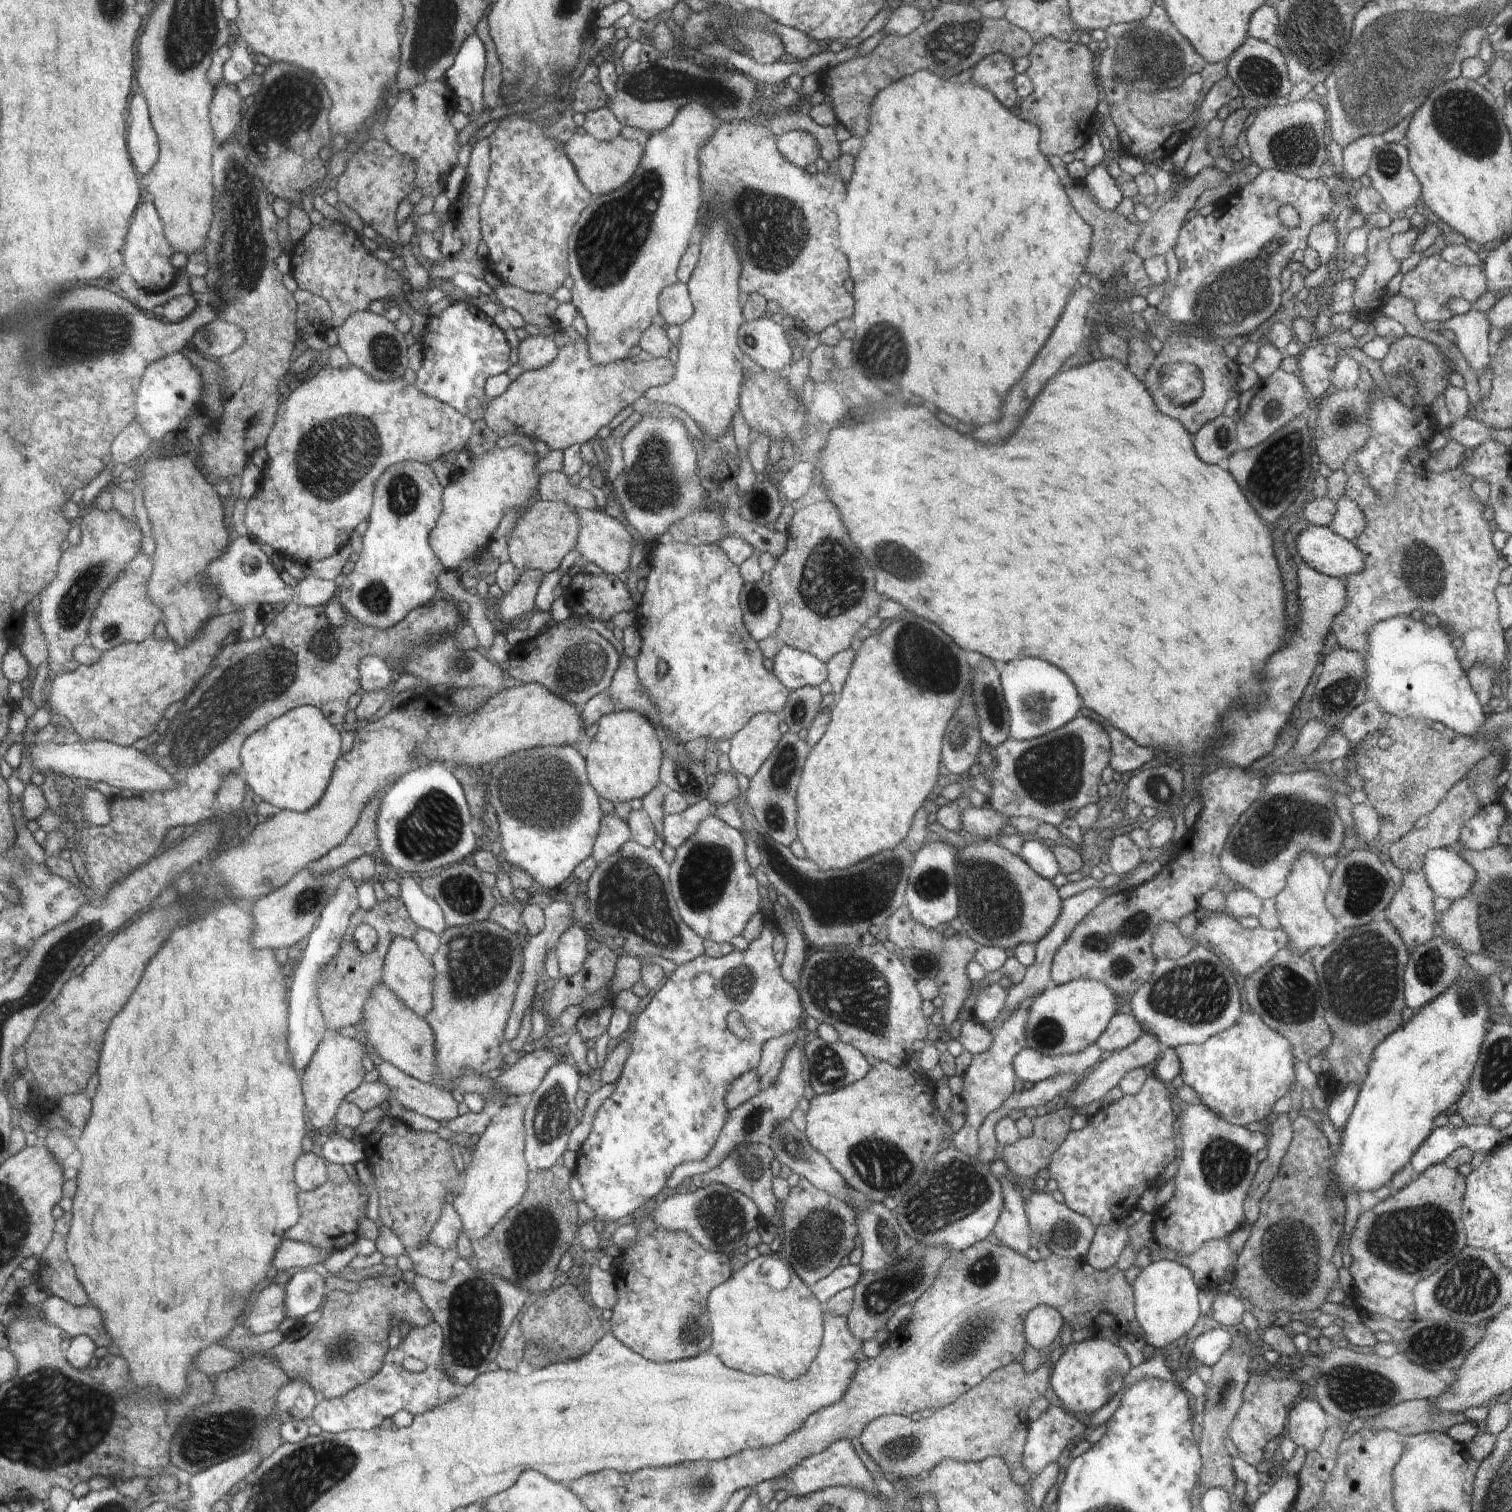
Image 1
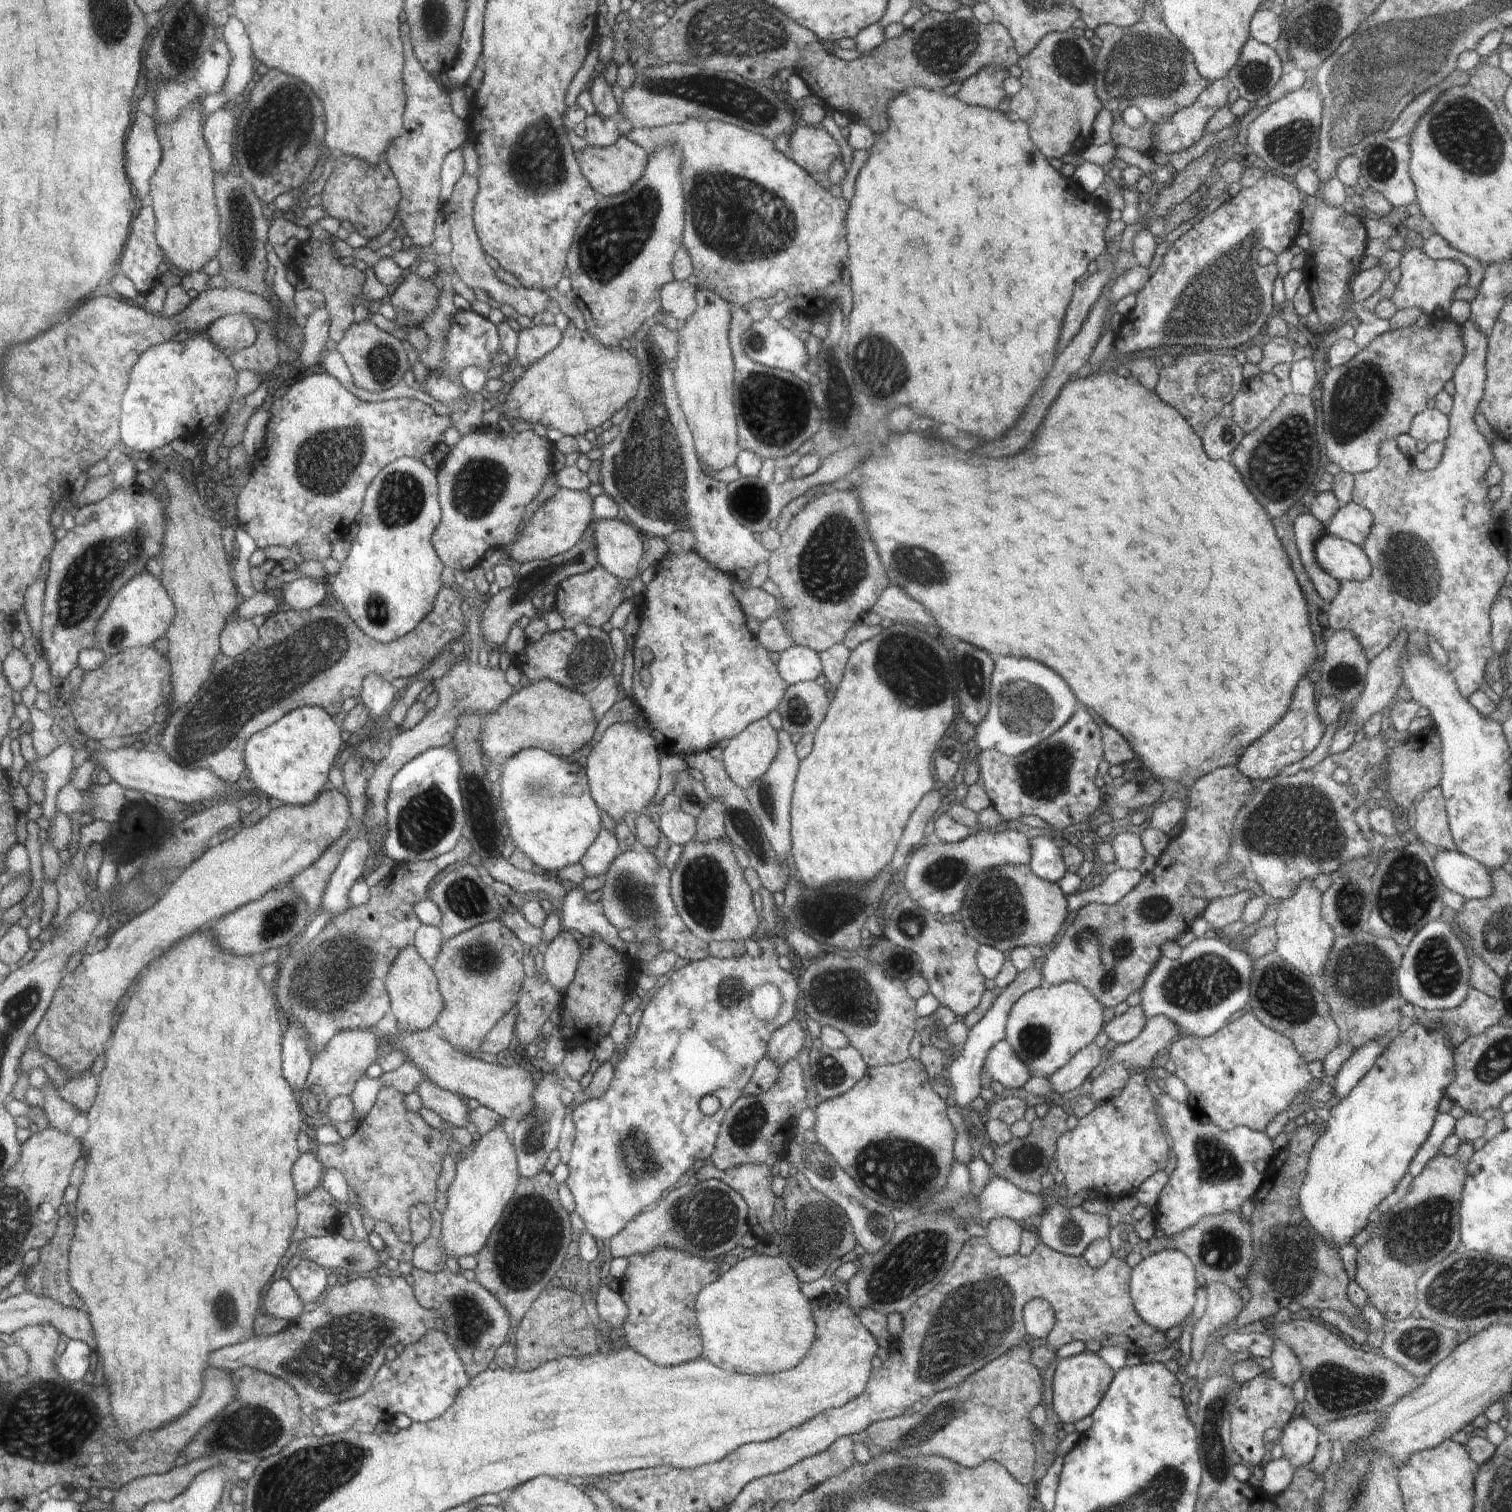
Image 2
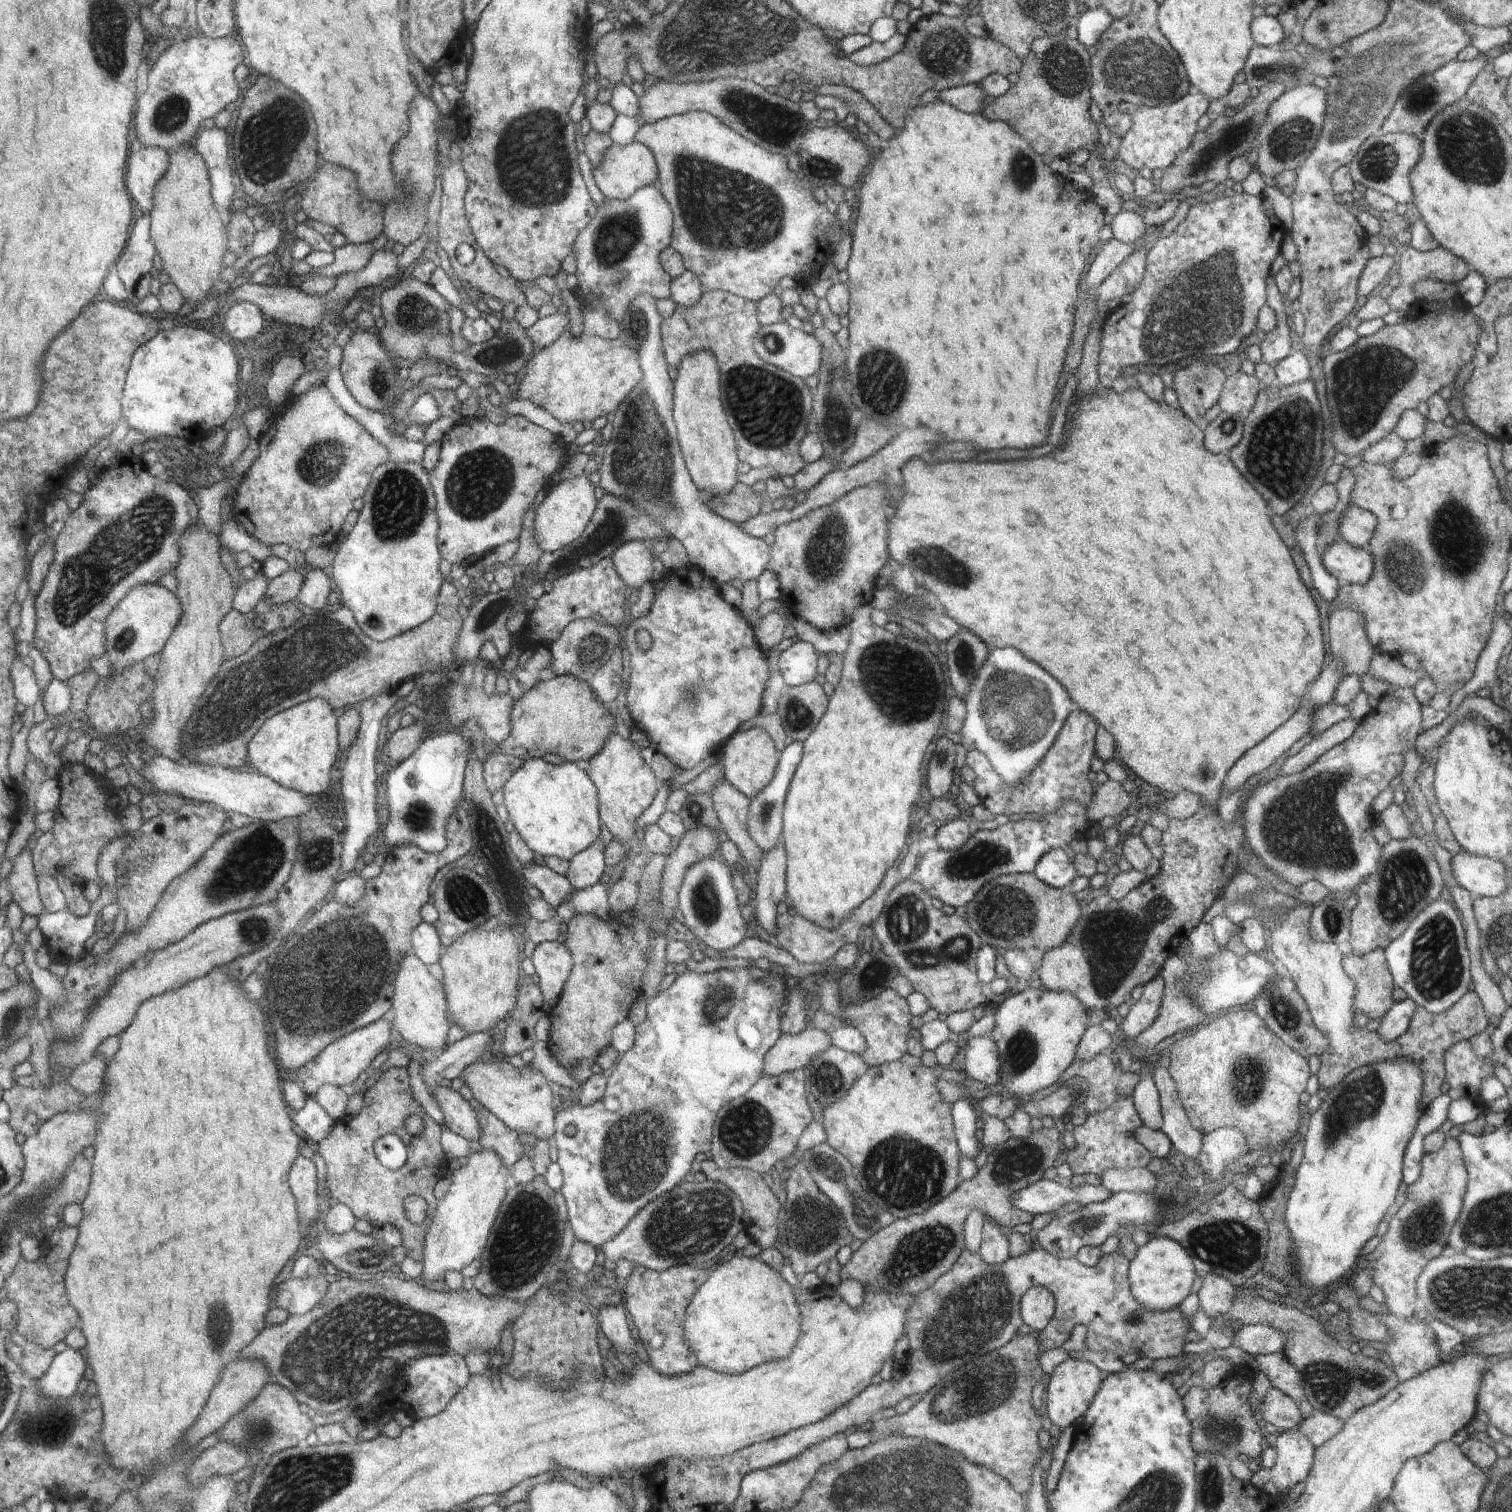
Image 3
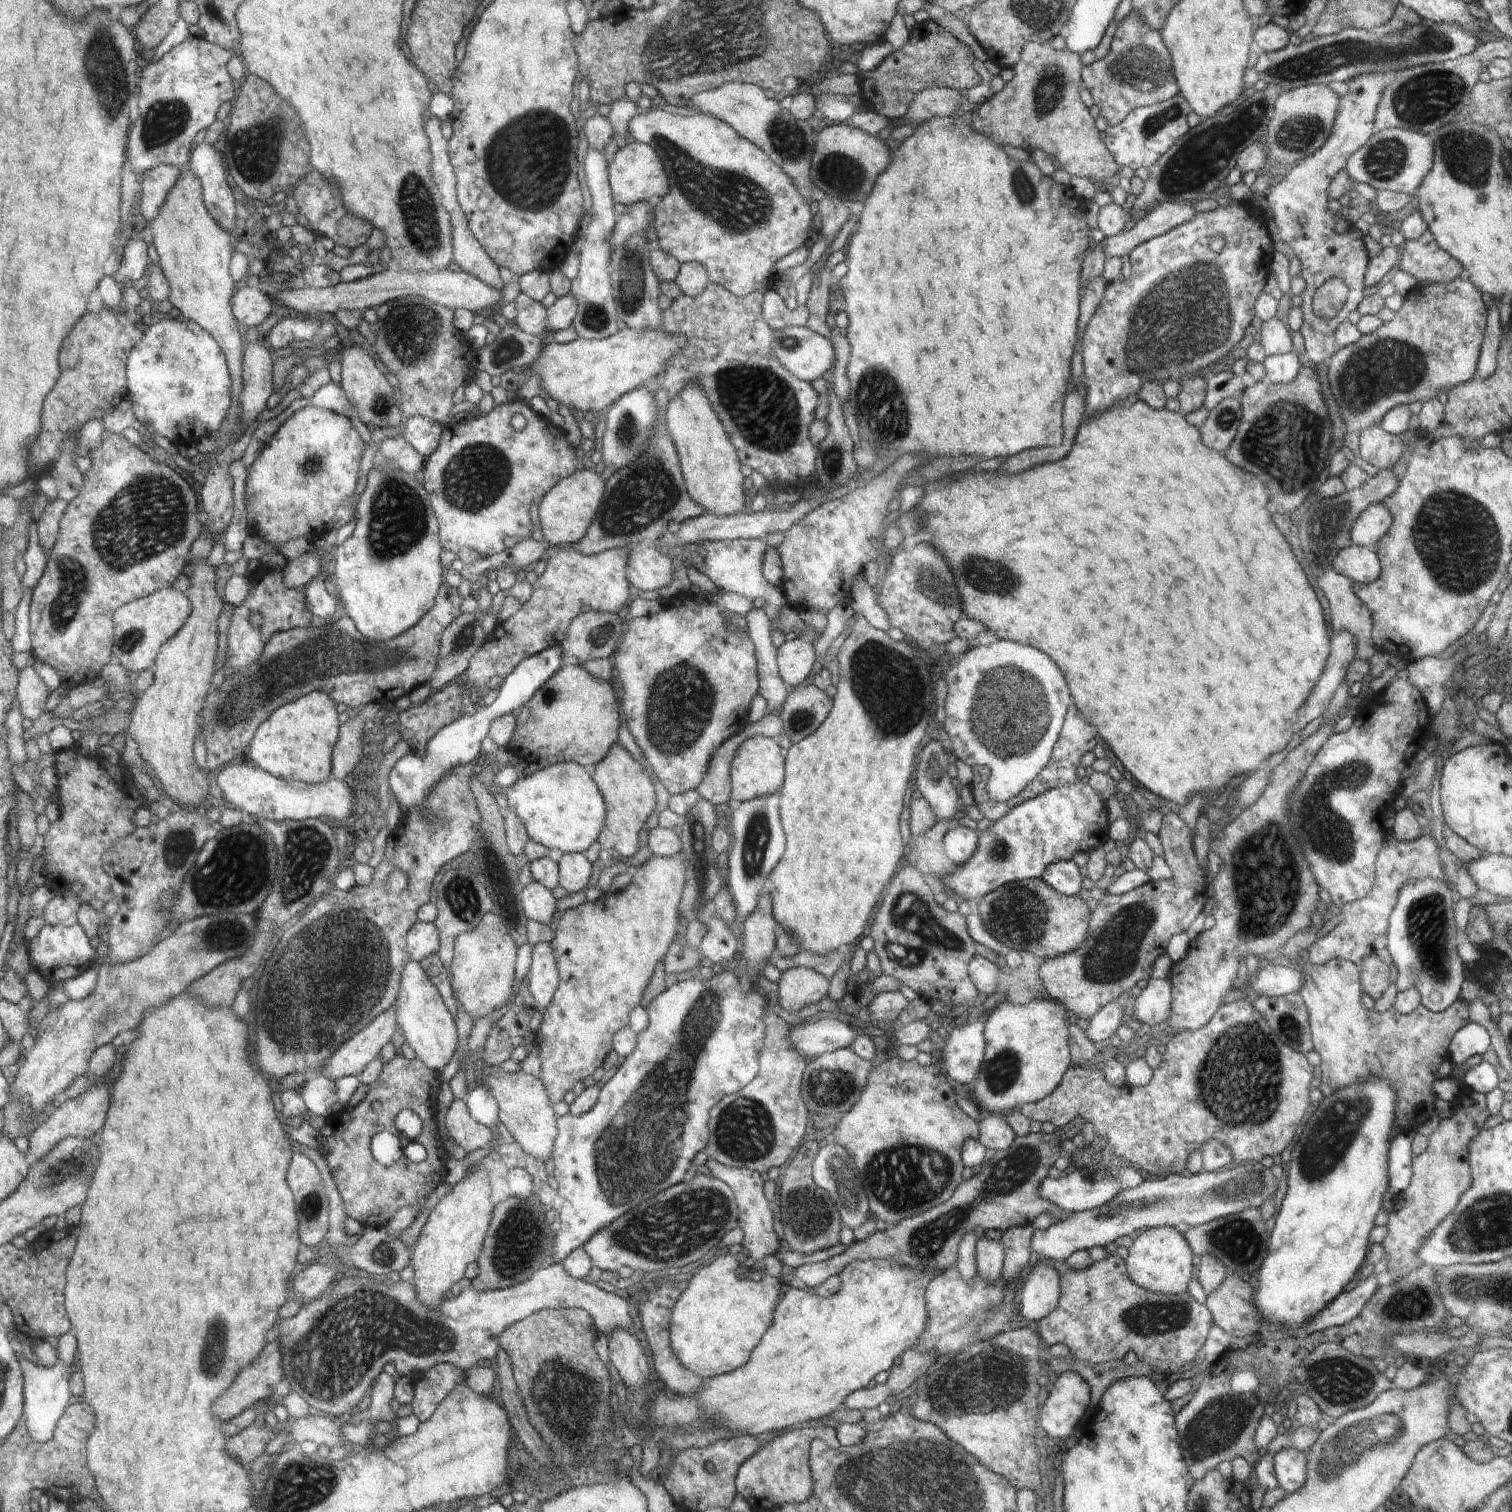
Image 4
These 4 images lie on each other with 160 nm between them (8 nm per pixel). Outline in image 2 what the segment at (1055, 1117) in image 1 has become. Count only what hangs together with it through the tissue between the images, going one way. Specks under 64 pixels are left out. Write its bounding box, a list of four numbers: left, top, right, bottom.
[990,1104,1068,1194]

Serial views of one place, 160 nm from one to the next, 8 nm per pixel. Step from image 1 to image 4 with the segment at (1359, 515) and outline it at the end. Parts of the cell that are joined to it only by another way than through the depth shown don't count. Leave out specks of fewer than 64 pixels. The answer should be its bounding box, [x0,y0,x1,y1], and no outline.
[1351,503,1392,549]

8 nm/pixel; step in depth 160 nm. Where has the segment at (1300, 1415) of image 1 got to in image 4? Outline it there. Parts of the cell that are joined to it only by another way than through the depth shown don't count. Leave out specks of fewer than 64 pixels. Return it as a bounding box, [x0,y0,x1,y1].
[1274,1449,1307,1493]

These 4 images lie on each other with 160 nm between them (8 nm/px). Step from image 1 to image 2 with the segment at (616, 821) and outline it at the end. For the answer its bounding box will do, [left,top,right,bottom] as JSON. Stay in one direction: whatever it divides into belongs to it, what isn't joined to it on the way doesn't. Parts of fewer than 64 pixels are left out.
[580,829,618,877]

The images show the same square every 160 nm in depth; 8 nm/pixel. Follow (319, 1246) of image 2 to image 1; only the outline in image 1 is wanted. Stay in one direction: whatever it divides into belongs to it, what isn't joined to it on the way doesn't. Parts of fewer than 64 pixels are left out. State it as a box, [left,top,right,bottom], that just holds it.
[272,1239,328,1271]

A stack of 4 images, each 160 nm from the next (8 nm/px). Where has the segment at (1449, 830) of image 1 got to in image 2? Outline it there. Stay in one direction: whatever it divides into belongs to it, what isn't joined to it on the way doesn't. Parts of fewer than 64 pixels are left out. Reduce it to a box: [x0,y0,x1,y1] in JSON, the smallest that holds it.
[1411,786,1456,851]

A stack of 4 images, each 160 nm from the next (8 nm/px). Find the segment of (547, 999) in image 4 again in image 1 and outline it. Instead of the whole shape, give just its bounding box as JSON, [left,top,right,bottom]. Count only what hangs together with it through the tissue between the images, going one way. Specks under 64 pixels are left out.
[554,925,588,977]

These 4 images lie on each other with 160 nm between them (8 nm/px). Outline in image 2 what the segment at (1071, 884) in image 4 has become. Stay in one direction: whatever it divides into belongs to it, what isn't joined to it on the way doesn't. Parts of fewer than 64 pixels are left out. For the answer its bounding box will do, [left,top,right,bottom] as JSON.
[1029,835,1066,883]

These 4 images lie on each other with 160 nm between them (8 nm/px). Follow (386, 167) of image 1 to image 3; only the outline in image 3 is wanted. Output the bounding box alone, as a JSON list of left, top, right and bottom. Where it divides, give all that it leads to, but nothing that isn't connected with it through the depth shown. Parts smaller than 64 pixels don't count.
[299,162,384,245]

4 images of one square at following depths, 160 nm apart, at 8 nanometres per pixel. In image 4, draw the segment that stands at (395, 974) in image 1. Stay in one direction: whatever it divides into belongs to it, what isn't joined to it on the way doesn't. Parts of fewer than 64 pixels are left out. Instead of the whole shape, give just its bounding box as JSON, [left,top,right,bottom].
[395,959,458,1070]

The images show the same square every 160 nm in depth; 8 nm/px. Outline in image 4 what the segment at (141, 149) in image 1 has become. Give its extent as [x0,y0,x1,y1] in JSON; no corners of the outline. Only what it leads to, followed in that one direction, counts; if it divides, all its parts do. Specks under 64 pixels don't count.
[140,164,180,224]

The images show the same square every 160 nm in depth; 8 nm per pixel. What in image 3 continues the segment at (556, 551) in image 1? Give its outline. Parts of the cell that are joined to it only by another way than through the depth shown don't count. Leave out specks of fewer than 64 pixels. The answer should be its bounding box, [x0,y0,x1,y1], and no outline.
[533,475,598,552]

